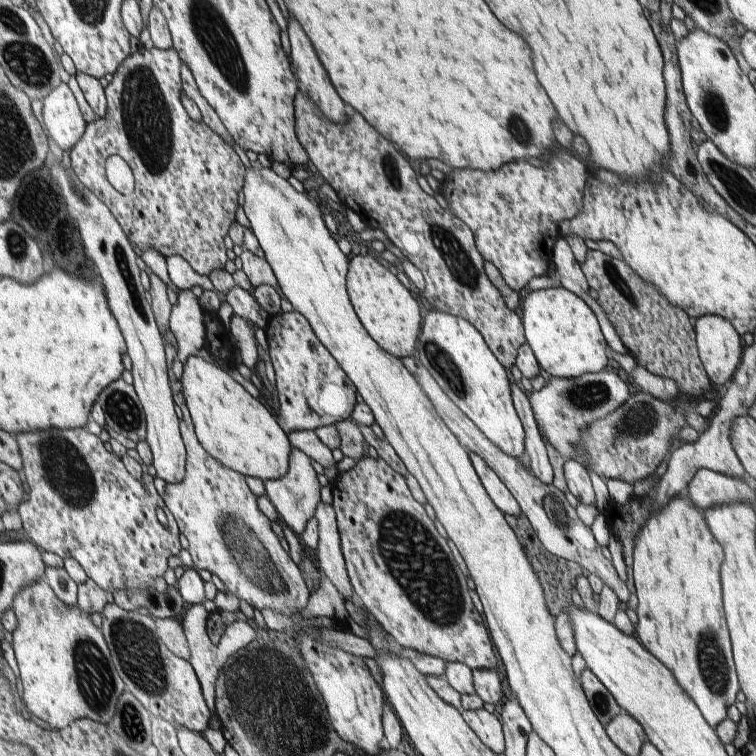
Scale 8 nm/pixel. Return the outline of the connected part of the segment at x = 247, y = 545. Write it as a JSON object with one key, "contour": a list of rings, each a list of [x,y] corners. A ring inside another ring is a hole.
{"contour":[[[179,390],[174,394],[174,402],[183,413],[182,438],[185,439],[186,450],[189,451],[189,465],[186,466],[185,480],[179,483],[166,483],[163,498],[166,507],[170,508],[171,514],[174,514],[174,518],[180,524],[182,534],[188,540],[187,550],[192,556],[193,569],[206,570],[218,576],[227,591],[238,599],[245,600],[253,609],[261,611],[262,608],[270,608],[286,617],[299,619],[299,613],[306,609],[311,597],[298,566],[280,546],[280,540],[270,528],[271,521],[260,512],[256,496],[246,484],[246,476],[223,466],[201,446],[185,396]]]}

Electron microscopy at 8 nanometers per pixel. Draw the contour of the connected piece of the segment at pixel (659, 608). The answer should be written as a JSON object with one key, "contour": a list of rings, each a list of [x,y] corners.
{"contour":[[[683,493],[672,498],[666,506],[658,508],[638,534],[633,552],[631,577],[634,579],[638,597],[635,638],[673,672],[674,678],[697,704],[704,720],[712,726],[712,729],[727,718],[728,708],[735,704],[736,695],[741,690],[730,648],[726,616],[722,608],[720,566],[723,559],[722,546],[708,530],[704,511],[698,510],[692,500]]]}

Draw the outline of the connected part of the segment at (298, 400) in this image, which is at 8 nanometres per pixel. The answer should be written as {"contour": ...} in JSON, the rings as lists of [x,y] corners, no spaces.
{"contour":[[[281,311],[270,316],[266,337],[280,398],[278,419],[286,434],[294,430],[316,430],[351,418],[357,406],[357,388],[300,311]]]}

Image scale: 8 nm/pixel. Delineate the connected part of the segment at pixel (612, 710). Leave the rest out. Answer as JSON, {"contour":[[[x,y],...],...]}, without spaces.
{"contour":[[[588,668],[582,672],[580,678],[581,686],[588,696],[589,703],[600,717],[601,723],[606,724],[612,718],[616,718],[622,710],[602,682]]]}

